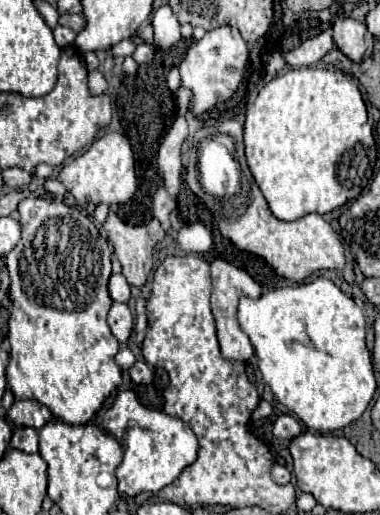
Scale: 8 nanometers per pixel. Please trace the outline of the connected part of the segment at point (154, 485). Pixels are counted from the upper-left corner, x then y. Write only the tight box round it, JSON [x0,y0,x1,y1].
[102,390,198,496]

